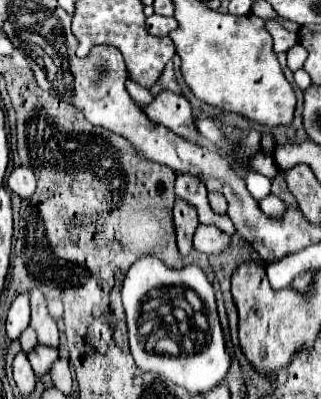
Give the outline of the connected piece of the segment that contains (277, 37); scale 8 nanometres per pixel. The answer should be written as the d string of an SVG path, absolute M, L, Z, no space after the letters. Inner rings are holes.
M266 19L264 25L266 25L266 31L272 35L273 50L276 51L276 53L287 52L292 45L298 43L298 41L296 41L298 35L286 31L286 29L284 29L280 23L276 23L274 19Z

